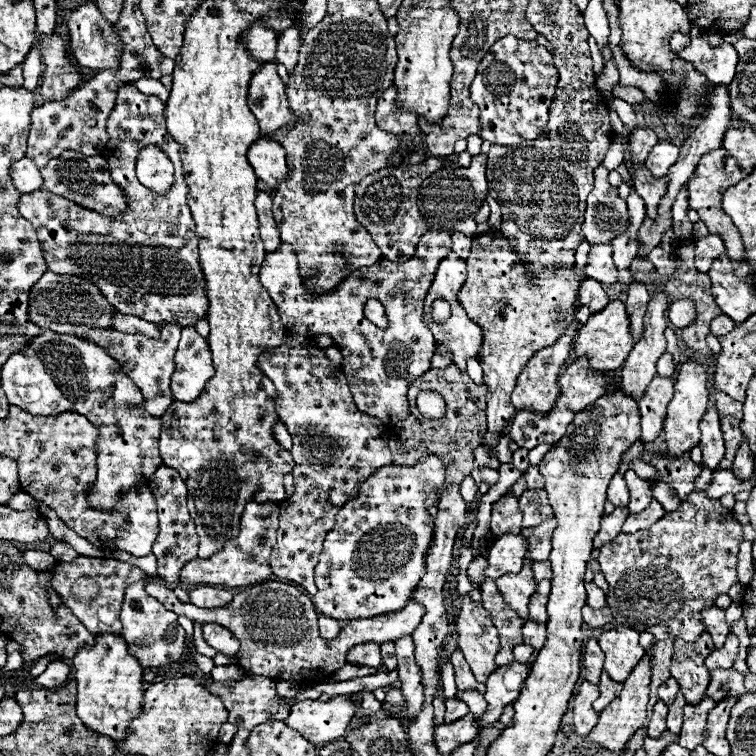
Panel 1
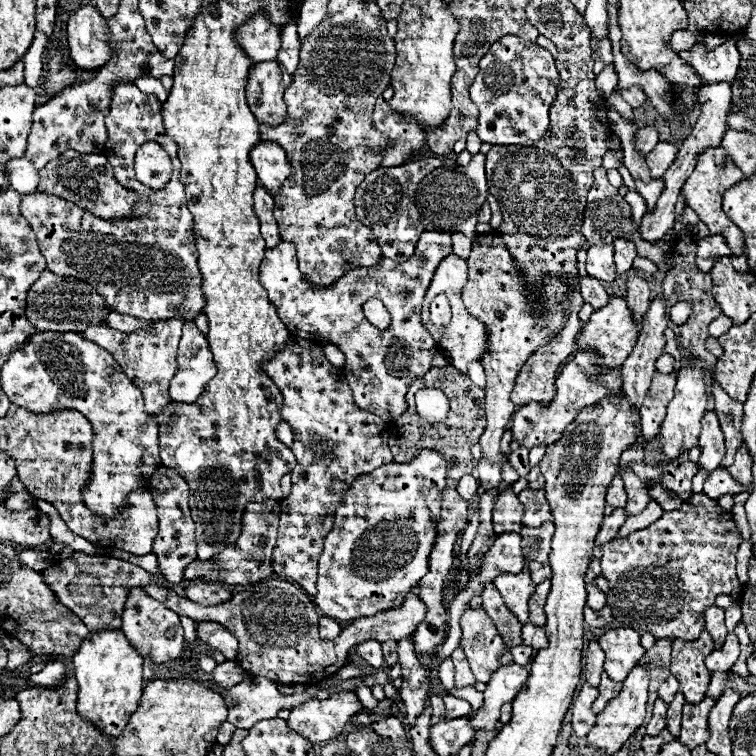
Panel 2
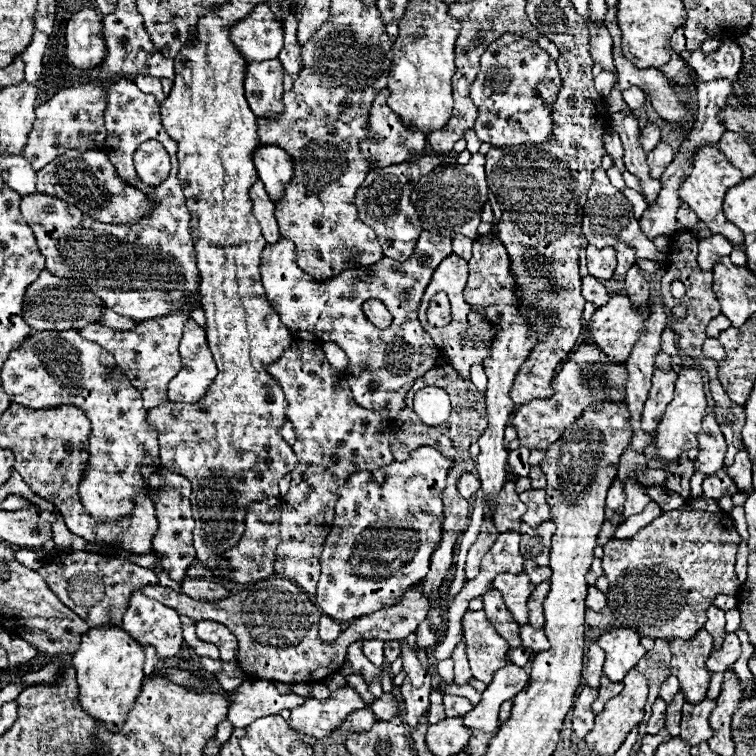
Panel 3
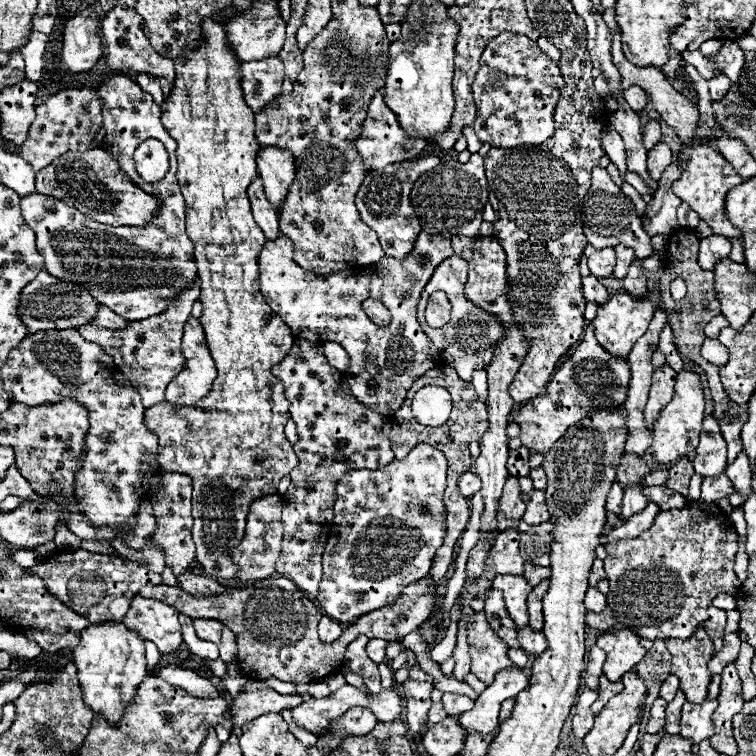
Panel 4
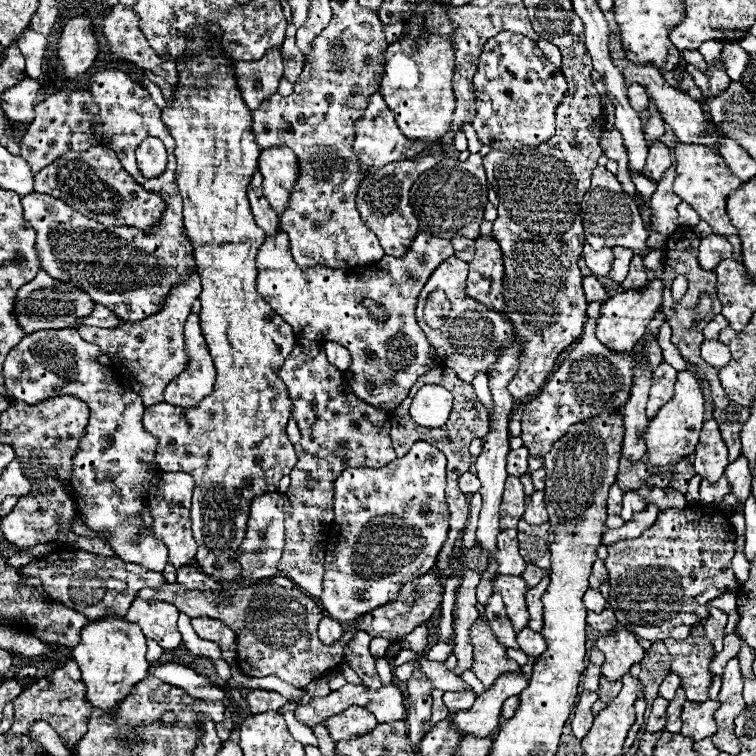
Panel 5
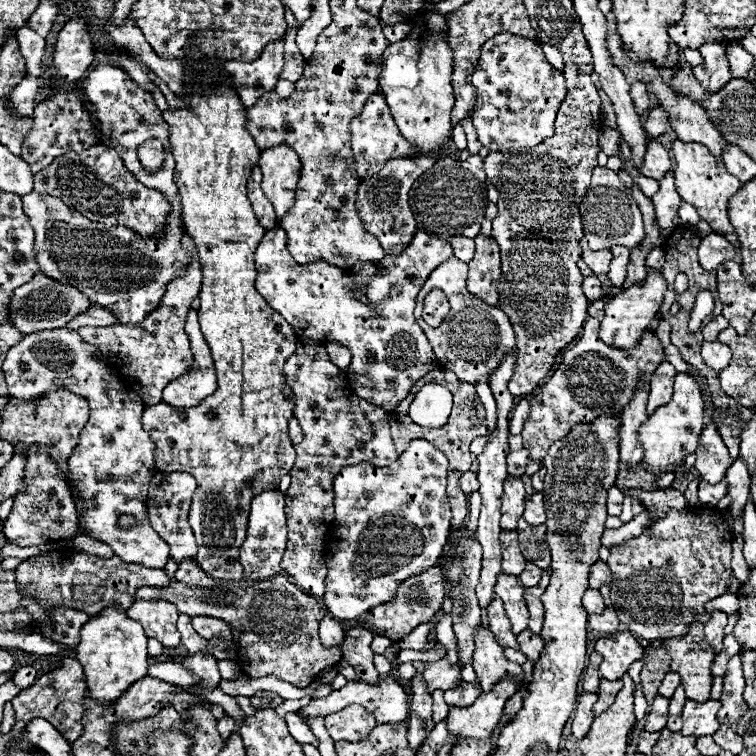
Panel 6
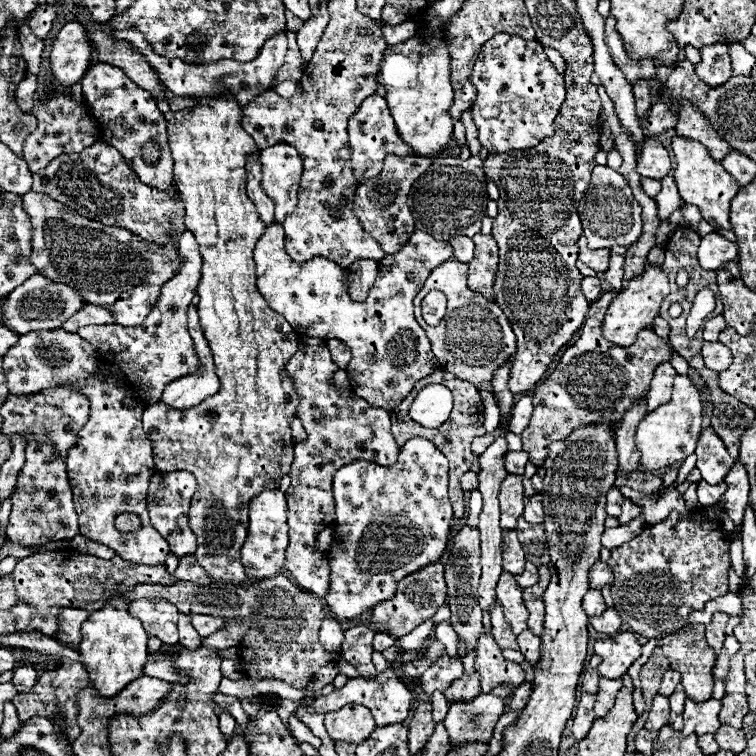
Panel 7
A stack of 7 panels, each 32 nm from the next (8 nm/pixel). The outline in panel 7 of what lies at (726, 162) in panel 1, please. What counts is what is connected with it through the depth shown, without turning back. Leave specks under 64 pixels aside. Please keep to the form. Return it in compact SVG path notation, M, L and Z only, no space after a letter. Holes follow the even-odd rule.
M674 136L672 150L674 150L674 160L676 160L674 178L676 178L676 186L682 200L686 204L698 206L702 218L716 230L732 230L728 222L728 214L730 214L730 200L740 188L740 184L736 184L736 178L728 176L724 166L718 160L714 160L708 154L708 150L696 140L684 140L680 136Z

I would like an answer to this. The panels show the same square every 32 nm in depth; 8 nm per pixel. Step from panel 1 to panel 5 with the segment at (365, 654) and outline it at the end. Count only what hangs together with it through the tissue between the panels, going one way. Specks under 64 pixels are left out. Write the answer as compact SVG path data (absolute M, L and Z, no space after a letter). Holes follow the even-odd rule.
M372 638L370 646L368 646L368 650L370 650L372 658L374 658L374 660L384 658L384 656L386 656L386 648L388 648L388 644L390 644L388 640L382 640L382 638Z

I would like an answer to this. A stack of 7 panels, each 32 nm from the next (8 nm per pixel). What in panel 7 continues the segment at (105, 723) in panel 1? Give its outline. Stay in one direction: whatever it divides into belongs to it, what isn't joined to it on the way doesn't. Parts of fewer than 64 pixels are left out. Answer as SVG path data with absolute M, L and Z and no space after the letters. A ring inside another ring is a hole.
M112 598L102 610L92 612L90 618L82 624L82 642L78 646L80 662L84 664L92 688L96 688L98 696L112 698L122 688L126 688L132 680L144 674L146 666L146 640L148 634L142 628L142 622L132 618L128 606L120 598Z

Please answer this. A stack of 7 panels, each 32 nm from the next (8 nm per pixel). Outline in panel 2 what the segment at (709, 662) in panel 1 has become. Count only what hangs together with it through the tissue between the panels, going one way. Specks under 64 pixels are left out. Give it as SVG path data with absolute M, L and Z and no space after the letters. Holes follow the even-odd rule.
M730 632L730 634L726 636L724 646L722 646L720 650L714 650L714 652L708 656L706 666L708 666L708 670L712 670L712 672L714 672L714 670L720 670L720 672L730 670L732 664L738 660L738 654L740 654L738 636Z

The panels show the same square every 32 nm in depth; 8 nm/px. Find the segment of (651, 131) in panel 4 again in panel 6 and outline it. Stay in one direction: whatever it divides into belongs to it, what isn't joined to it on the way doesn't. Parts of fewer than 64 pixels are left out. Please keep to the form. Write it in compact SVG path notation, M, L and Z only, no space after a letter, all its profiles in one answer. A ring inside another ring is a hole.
M656 106L656 108L650 112L650 116L648 116L646 124L644 124L646 138L648 138L648 140L658 138L660 134L664 134L664 132L666 132L666 128L670 128L668 116L666 116L666 112L664 112L662 108L658 108L658 106Z

